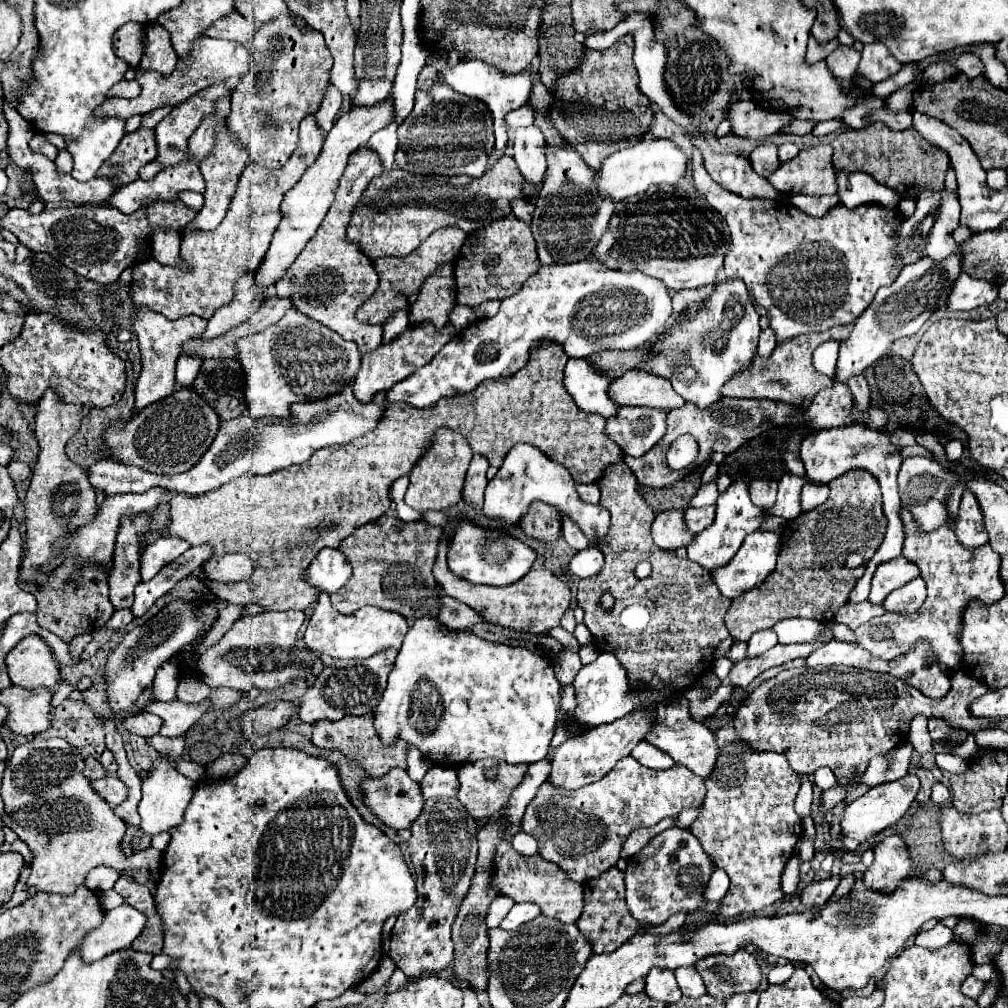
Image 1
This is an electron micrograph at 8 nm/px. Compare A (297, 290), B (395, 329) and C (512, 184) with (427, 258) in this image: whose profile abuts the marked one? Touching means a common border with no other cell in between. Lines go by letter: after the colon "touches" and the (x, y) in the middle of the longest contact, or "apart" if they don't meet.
A: touches (368, 298)
B: touches (393, 313)
C: touches (422, 242)

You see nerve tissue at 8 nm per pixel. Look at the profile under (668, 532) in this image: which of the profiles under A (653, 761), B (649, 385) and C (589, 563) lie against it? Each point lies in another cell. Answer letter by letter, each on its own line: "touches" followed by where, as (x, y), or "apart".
A: apart
B: apart
C: apart

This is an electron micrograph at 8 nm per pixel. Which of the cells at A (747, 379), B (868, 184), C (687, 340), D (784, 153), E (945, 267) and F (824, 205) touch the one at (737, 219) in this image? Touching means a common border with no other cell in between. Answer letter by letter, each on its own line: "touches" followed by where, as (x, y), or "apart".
A: touches (804, 333)
B: touches (868, 204)
C: touches (747, 291)
D: apart
E: touches (875, 294)
F: touches (808, 214)

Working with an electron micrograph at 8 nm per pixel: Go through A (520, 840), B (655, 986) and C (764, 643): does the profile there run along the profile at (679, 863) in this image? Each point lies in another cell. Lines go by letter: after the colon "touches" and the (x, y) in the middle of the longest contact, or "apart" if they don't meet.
A: apart
B: apart
C: apart

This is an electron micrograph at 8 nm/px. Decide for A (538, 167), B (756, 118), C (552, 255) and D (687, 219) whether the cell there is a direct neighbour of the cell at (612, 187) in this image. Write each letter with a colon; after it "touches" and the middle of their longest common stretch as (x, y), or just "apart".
A: apart
B: apart
C: touches (596, 191)
D: touches (633, 196)

